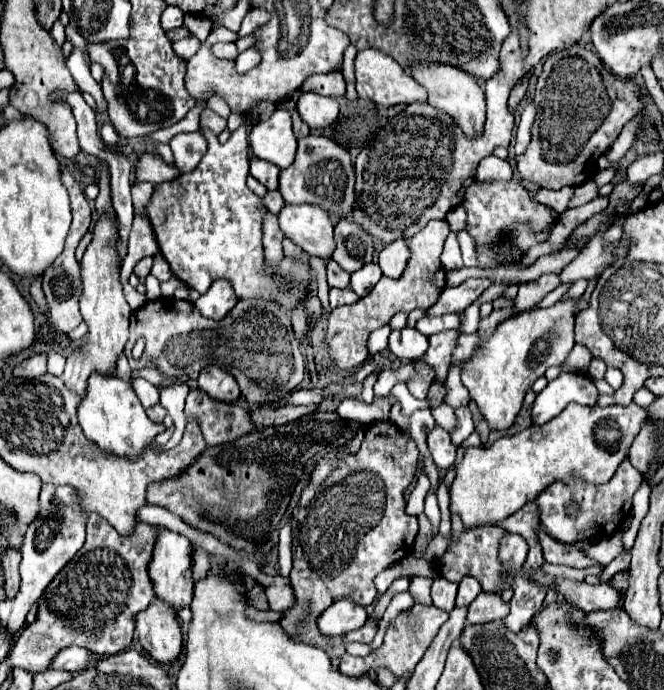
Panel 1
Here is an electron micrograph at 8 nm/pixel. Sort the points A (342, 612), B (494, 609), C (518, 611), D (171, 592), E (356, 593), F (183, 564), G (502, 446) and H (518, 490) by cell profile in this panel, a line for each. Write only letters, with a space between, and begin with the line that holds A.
A
B
C
D F
E
G H

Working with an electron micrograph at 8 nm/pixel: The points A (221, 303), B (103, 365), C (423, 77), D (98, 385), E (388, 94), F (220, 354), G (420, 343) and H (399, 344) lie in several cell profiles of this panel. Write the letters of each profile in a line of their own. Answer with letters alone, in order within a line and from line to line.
A
B
C
D
E
F
G H

